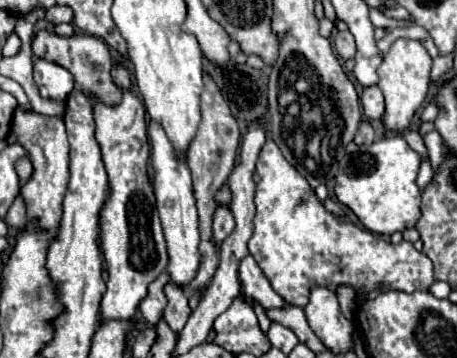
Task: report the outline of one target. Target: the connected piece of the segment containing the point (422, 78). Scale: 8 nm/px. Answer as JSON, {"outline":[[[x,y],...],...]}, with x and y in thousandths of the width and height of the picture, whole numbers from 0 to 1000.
{"outline":[[[869,106],[851,145],[838,156],[838,173],[829,184],[829,246],[842,268],[842,324],[838,341],[851,363],[882,363],[895,358],[904,318],[926,291],[939,229],[943,229],[943,156],[921,112],[895,112],[895,106]]]}

